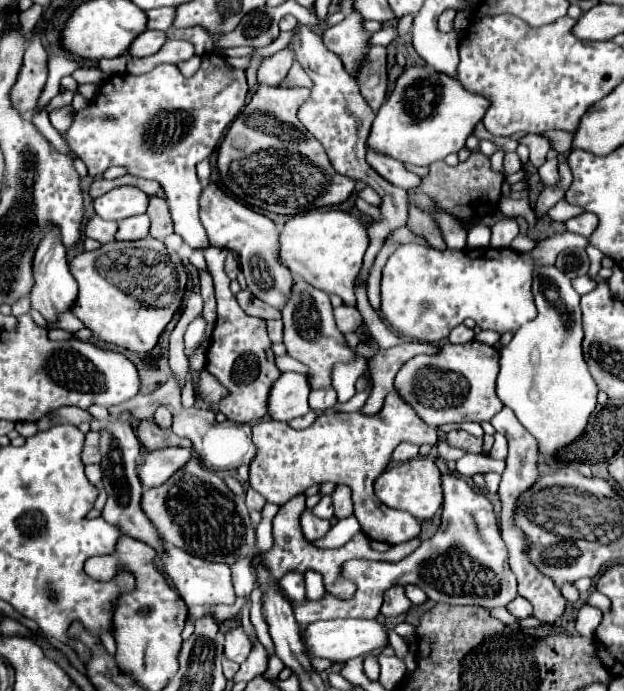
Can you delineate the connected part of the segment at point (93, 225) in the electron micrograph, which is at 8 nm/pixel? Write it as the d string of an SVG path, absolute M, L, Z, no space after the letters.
M94 216L94 218L90 218L86 222L84 236L86 238L94 238L94 240L98 240L98 242L104 244L104 242L114 240L114 230L116 230L116 222L106 222L106 220Z

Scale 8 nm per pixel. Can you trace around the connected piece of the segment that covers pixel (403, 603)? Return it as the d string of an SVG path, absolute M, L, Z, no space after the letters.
M392 586L384 592L382 614L384 616L400 616L410 608L410 600L404 594L404 586Z

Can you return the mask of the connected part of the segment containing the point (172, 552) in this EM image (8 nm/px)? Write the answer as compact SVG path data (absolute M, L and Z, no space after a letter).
M164 544L162 552L162 572L172 580L174 588L182 596L182 600L192 606L192 604L234 604L236 594L232 588L232 570L228 564L214 564L206 562L202 558L196 558L192 554L186 554L184 550Z

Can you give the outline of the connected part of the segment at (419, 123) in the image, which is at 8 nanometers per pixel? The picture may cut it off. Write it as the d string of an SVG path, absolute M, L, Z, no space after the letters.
M414 66L398 78L394 92L380 106L368 136L368 146L404 164L430 166L464 148L466 138L482 120L488 106L486 98L464 90L458 80L434 74L428 66Z

